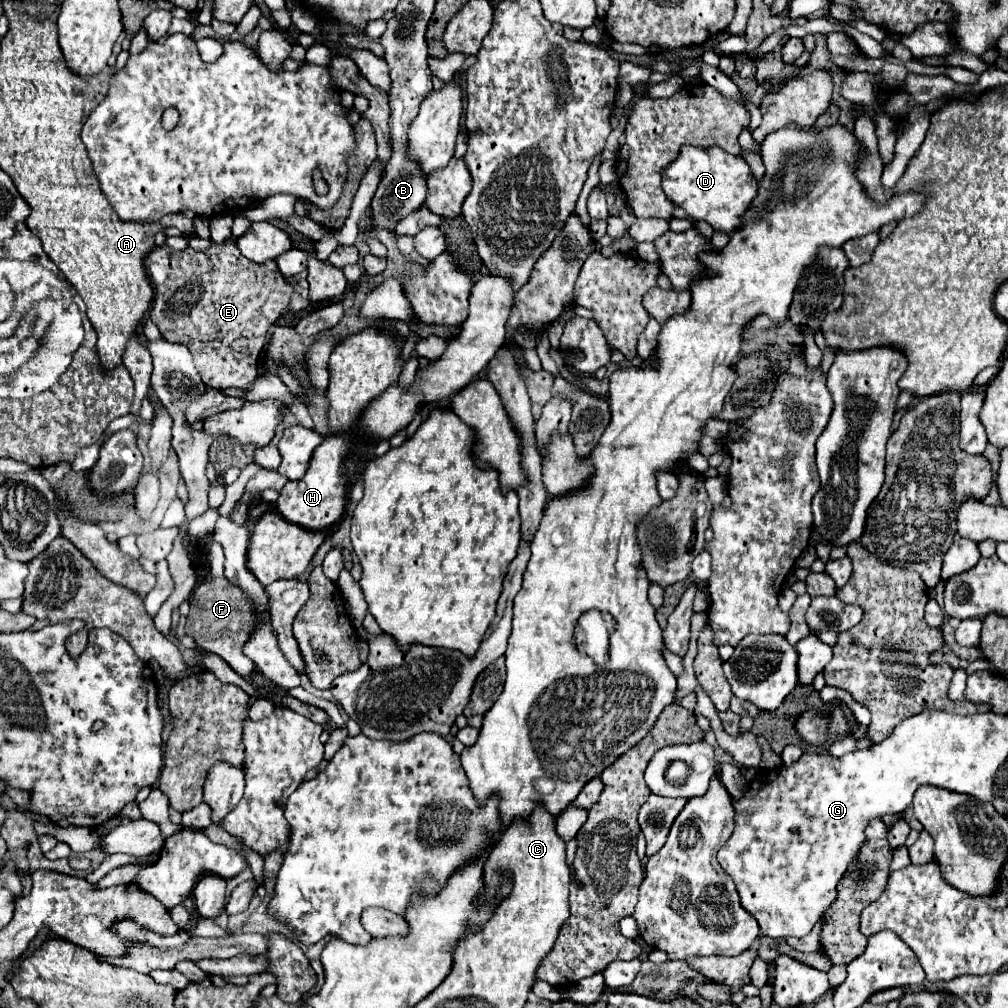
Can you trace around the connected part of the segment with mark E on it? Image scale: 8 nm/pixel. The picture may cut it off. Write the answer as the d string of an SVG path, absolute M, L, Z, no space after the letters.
M212 244L208 250L204 252L198 252L198 250L192 250L192 248L186 248L186 250L172 250L170 246L158 246L154 248L146 260L144 260L144 266L146 266L146 272L150 276L150 282L152 282L152 288L154 288L154 302L152 302L152 308L150 308L150 318L156 322L160 334L164 336L164 340L168 342L176 342L176 344L186 344L188 350L192 352L194 356L194 362L196 362L196 370L202 378L202 382L208 386L208 388L240 388L240 390L246 390L258 376L258 356L260 352L264 350L266 342L268 342L268 328L286 312L288 304L290 304L290 296L292 296L292 284L280 274L278 266L274 260L270 260L268 264L252 264L250 260L246 260L240 250L236 248L236 244Z

